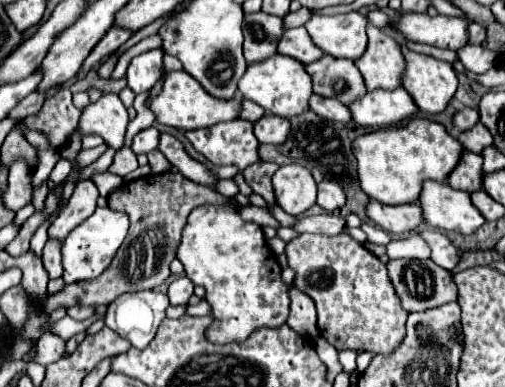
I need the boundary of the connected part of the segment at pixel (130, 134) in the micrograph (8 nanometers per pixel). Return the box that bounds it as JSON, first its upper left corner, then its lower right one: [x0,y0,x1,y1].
[123,93,155,147]

